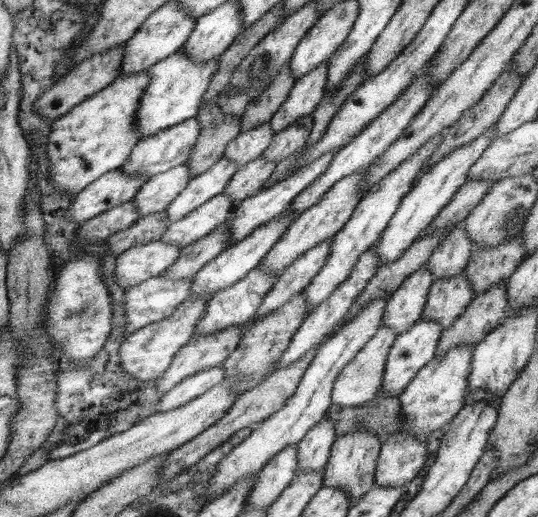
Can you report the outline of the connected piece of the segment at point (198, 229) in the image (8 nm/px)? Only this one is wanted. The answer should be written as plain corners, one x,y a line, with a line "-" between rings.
219,194
209,202
205,202
198,209
187,214
183,219
169,224
169,229
162,235
165,244
177,248
189,246
197,240
206,238
206,235
215,231
233,213
237,203
228,195

